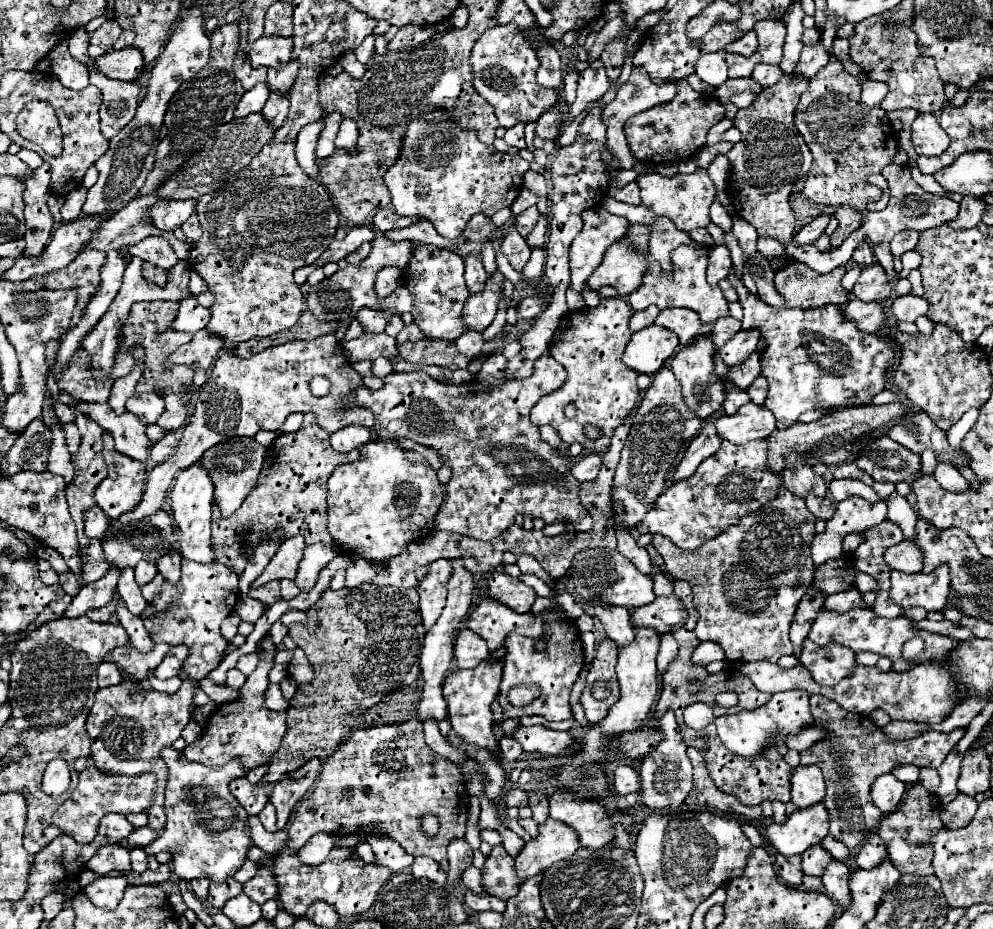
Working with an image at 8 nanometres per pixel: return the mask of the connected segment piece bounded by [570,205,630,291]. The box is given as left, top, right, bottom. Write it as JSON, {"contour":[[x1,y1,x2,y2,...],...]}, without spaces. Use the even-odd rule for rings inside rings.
{"contour":[[600,205,584,211,584,229,576,235,570,247,570,269,572,269,572,287,582,291,586,287,586,279,592,271,602,263,602,255,606,247,620,241,630,223,624,217,612,215]]}

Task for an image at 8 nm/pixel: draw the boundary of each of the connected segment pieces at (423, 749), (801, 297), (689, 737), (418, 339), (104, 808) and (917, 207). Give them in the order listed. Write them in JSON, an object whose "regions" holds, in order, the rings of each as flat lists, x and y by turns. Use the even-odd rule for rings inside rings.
{"regions":[[[412,717,400,725,356,729,346,741,342,741,342,745,328,759,324,759,314,789,308,795,304,795,304,799,298,803,298,809,288,827,286,845,292,849,300,849,316,833,386,835,398,841,410,855,432,857,434,861,440,863,440,867,444,867,444,871,448,871,446,847,452,839,464,837,466,819,468,819,466,807,468,807,468,793,466,793,464,775,452,761,434,753,424,743,422,723,418,717],[428,811,440,819,440,831,436,837,426,837,420,827,420,815]],[[788,259,784,269,774,277,776,291,786,299,788,307,826,307,826,305,846,305,848,293,840,285,846,267,836,267,830,273,816,273,804,263]],[[678,721,680,729,682,729,682,739,688,747,696,747,698,751,702,751,704,755,704,763,706,769,710,773,710,779,714,781,714,785,724,791,724,793,732,793,734,797,740,799,740,803,744,805,760,805,764,801,782,801,788,803,790,801,790,773,792,767,784,761,784,757,780,757,780,753,776,751,776,743,768,743,766,749,752,757,740,757,730,753,722,743,720,737,716,735,716,725,708,725,702,731,694,731,690,727,684,725,684,721]],[[416,323,402,327,402,331,396,337,396,347,400,351,400,357,410,363,438,365,438,367,448,367,450,370,466,369,470,363,466,356,456,351,454,343,428,339,426,335,422,335]],[[88,757,86,769,80,771,78,787,72,791,70,799,58,807,56,815,52,817,52,823,56,827,64,829,66,835,70,835,76,843,92,843,104,815,108,815,108,813,128,815,128,813,148,811,148,803,152,801,154,785,156,785,156,781,154,781,154,775,150,775,150,773,136,775,136,777,108,775,108,773,98,771,94,761]],[[888,165,884,167,882,175,888,181,890,187,890,203,886,205,886,209,878,211,878,213,866,213,862,229,866,239,870,241,874,255,878,259,878,263,886,269,886,271,894,271,894,259,890,259,890,241,896,233,912,229,912,231,926,231,938,225,944,225,948,221,952,221,958,215,958,203,954,203,952,199,946,197,936,197,932,193,926,193,910,175,906,165]]]}

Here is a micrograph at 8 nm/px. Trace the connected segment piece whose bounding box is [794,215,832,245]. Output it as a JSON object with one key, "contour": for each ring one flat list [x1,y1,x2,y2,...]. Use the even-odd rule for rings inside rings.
{"contour":[[820,215,820,217,816,217,814,221,810,221,800,233,796,233,796,237,794,237,794,241,796,243,814,243,822,233,824,233,824,229,826,229,826,225,830,223,830,215]]}

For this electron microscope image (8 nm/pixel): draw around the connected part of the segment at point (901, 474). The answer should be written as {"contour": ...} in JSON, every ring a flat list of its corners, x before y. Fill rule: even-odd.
{"contour":[[882,435,870,443,854,461,874,481,908,481,912,483,920,475,920,455,910,453,890,437]]}

